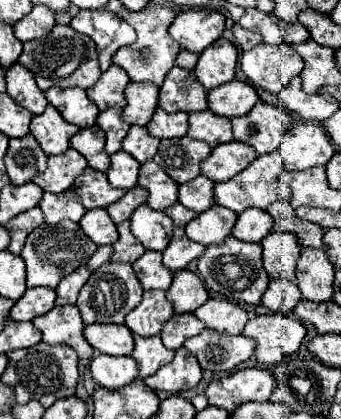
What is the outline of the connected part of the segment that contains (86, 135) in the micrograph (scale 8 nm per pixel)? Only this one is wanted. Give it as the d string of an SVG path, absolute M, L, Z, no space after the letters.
M94 125L94 127L88 127L88 129L80 129L80 131L72 137L70 147L76 149L78 153L82 153L92 169L96 169L96 171L106 171L106 169L110 167L110 159L108 159L108 155L104 153L104 141L106 141L104 131L100 131L100 129Z

